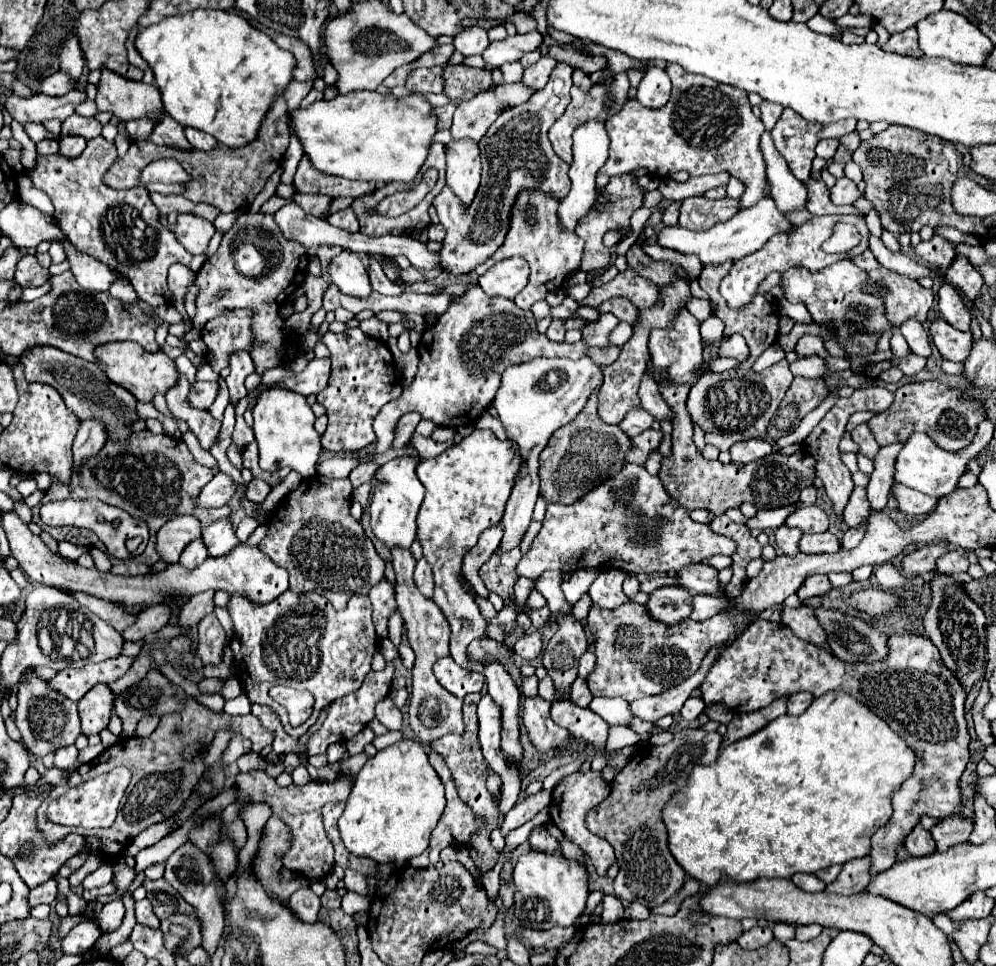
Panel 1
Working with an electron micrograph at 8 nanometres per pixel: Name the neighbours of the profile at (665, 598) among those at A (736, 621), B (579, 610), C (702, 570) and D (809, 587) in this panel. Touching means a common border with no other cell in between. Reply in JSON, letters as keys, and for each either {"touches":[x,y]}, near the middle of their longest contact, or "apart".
{"A":{"touches":[663,622]},"B":"apart","C":{"touches":[684,588]},"D":"apart"}

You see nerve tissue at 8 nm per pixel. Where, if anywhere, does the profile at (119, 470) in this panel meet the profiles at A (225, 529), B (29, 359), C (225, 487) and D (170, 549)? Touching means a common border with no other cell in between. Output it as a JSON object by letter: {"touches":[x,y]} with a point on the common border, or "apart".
{"A":{"touches":[214,521]},"B":{"touches":[119,439]},"C":{"touches":[200,491]},"D":{"touches":[171,520]}}

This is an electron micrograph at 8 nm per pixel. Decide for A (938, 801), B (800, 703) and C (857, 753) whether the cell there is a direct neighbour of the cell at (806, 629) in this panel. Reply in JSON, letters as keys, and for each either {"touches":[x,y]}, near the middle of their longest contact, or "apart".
{"A":{"touches":[804,640]},"B":"apart","C":"apart"}

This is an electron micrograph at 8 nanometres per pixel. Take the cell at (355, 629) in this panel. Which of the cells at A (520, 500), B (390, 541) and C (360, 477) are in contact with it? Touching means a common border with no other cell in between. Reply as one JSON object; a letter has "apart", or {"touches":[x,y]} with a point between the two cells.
{"A":"apart","B":"apart","C":"apart"}

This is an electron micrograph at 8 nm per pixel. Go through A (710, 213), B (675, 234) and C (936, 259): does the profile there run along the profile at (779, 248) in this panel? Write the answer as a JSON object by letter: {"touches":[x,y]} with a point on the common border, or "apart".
{"A":"apart","B":{"touches":[765,244]},"C":"apart"}

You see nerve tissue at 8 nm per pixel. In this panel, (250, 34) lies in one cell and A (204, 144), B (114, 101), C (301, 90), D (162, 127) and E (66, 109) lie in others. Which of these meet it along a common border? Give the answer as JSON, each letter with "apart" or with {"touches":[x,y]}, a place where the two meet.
{"A":{"touches":[203,131]},"B":{"touches":[160,96]},"C":{"touches":[286,86]},"D":{"touches":[174,119]},"E":"apart"}

